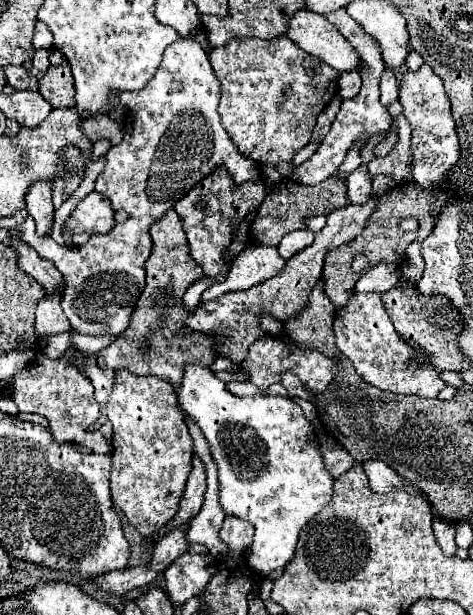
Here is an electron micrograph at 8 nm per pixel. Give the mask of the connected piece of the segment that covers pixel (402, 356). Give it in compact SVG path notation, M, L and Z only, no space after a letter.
M355 293L351 301L335 313L333 331L337 337L337 349L351 359L355 371L363 381L375 385L383 391L395 391L403 395L421 395L437 397L445 387L445 381L439 377L439 371L425 361L415 357L415 349L407 345L397 329L393 327L379 293Z

